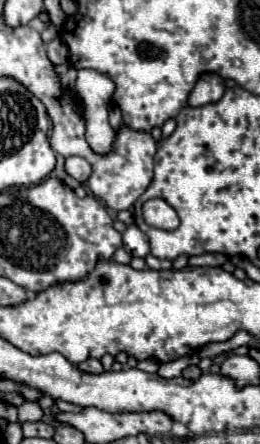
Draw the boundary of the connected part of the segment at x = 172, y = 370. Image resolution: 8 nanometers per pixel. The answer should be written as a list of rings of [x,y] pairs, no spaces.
[[[187,355],[187,357],[181,357],[181,359],[173,361],[173,363],[163,363],[157,373],[159,376],[167,379],[179,377],[185,367],[195,365],[195,363],[197,363],[197,357],[195,355]]]

